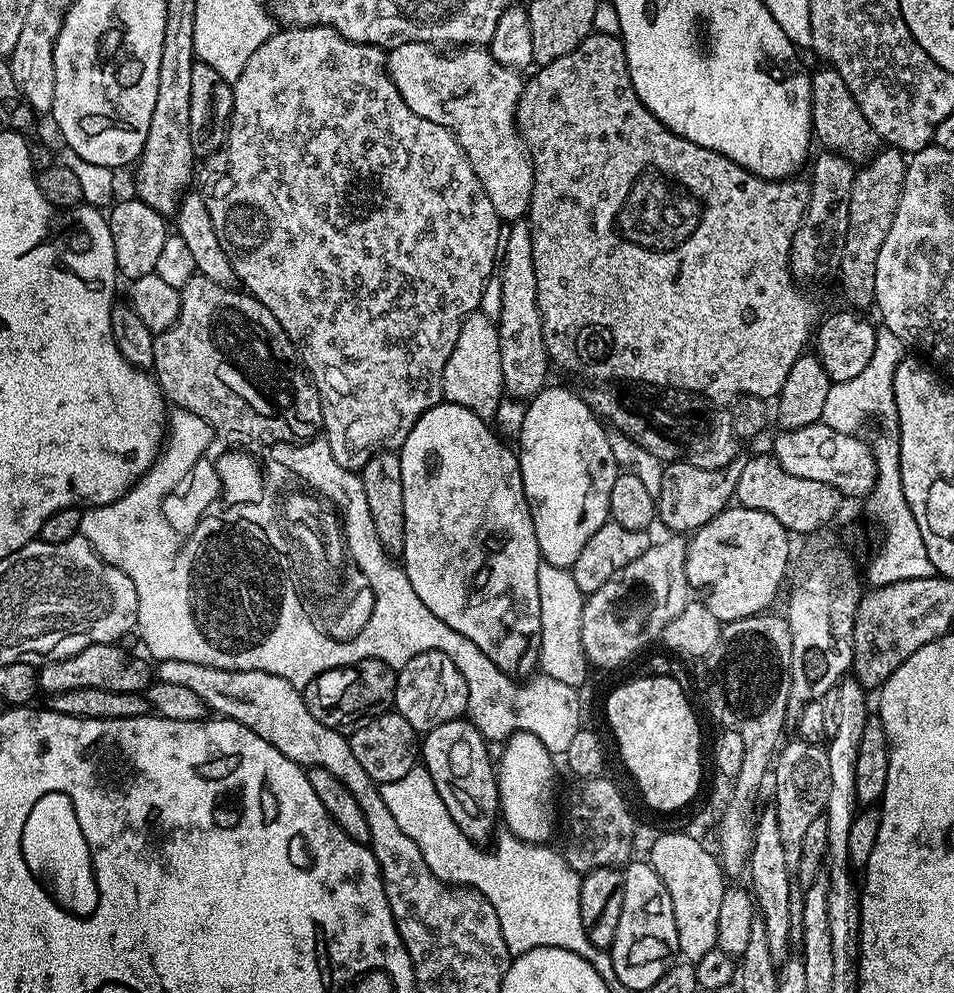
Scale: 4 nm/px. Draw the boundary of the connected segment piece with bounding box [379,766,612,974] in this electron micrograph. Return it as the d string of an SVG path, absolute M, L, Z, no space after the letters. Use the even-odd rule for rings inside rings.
M417 766L410 770L398 782L379 785L380 797L386 804L390 818L398 824L398 830L418 846L428 869L449 886L465 884L484 895L483 903L494 910L500 923L502 938L506 942L509 953L513 957L521 956L535 948L561 948L578 954L586 962L590 962L602 974L611 973L612 957L599 948L595 948L582 926L582 910L580 909L581 875L576 873L564 860L559 851L556 852L544 842L529 842L513 835L508 830L502 831L500 841L496 844L496 852L487 852L477 841L474 841L460 829L450 818L450 810L446 810L446 802L442 802L442 794L434 786L434 778L430 778L427 768Z

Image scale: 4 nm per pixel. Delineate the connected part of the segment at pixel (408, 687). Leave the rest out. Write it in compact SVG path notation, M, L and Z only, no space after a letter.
M420 652L396 674L395 711L417 732L423 734L442 726L442 722L459 720L468 710L468 687L454 662L441 652Z

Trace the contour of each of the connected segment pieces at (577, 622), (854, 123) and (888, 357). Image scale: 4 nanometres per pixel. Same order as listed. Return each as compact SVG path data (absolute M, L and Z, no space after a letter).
M540 563L538 566L538 606L540 607L540 630L538 633L538 648L540 644L540 669L545 676L564 682L566 686L579 690L588 681L590 661L584 655L582 646L582 610L586 593L578 590L578 582L574 582L571 571L565 568L556 568L552 564Z
M822 66L811 73L812 82L812 130L815 139L824 143L828 150L845 153L853 162L864 162L877 151L878 137L876 132L866 122L858 102L854 102L854 94L842 82L842 74L838 74L830 66Z
M881 327L876 334L876 349L874 358L870 358L870 366L858 374L858 378L850 378L850 382L833 384L830 386L830 394L826 394L826 406L822 406L820 419L826 426L830 426L835 432L845 431L848 424L860 424L871 412L879 410L883 404L892 404L892 382L894 370L905 359L906 346L889 328Z

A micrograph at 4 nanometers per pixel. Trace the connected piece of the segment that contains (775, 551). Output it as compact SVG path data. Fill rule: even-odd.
M729 506L713 520L691 533L688 549L682 552L684 578L693 593L700 592L699 599L709 608L714 618L721 622L741 620L747 616L761 615L772 604L780 583L785 583L788 564L788 539L790 533L770 514L753 508Z

